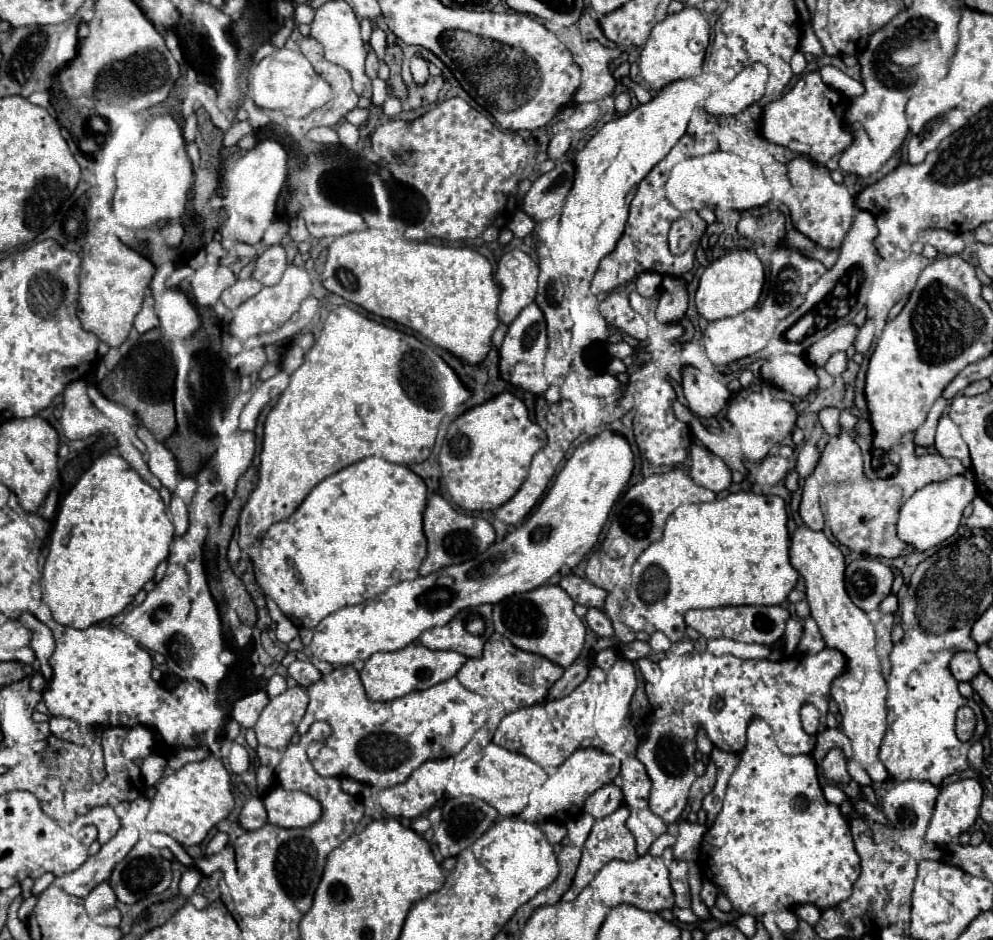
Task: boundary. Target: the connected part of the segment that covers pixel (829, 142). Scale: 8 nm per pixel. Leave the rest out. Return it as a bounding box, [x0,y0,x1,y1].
[759,71,853,165]

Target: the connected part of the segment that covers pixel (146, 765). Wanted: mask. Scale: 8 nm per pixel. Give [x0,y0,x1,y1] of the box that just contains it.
[141,755,167,787]

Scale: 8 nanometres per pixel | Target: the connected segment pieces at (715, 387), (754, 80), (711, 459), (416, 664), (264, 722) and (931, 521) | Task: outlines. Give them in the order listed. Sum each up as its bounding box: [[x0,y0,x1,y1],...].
[[681,365,731,417],[705,63,769,115],[691,439,731,493],[361,645,467,701],[253,685,307,749],[897,477,977,551]]

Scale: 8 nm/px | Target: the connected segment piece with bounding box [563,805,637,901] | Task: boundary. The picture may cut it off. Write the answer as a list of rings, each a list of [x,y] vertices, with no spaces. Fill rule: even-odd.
[[[621,805],[615,813],[611,813],[611,815],[603,817],[603,819],[595,821],[595,825],[593,825],[593,829],[591,829],[591,833],[589,833],[585,845],[583,845],[583,857],[581,857],[579,869],[577,869],[577,873],[575,873],[573,885],[571,885],[571,889],[563,895],[563,901],[573,901],[573,899],[593,881],[595,873],[597,873],[603,865],[607,865],[609,861],[613,861],[613,859],[635,861],[635,859],[637,859],[637,853],[635,853],[635,837],[633,837],[633,833],[631,833],[631,831],[627,829],[627,825],[625,825],[627,817],[629,817],[629,809],[627,809],[625,805]]]

